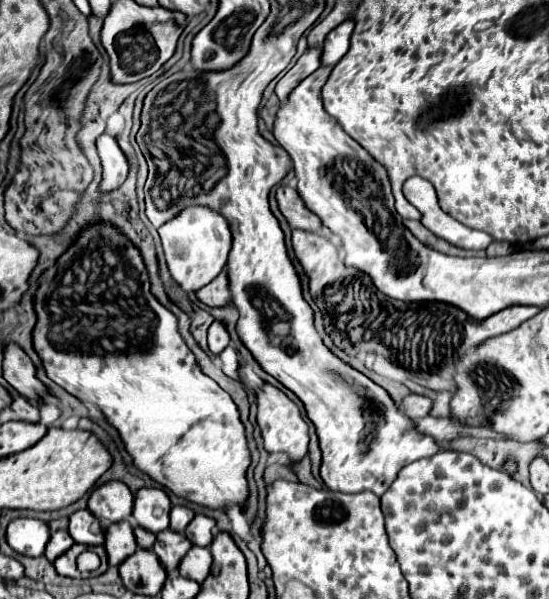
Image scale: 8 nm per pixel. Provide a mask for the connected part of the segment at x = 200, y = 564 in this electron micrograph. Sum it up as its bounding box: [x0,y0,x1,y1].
[179,547,211,583]

